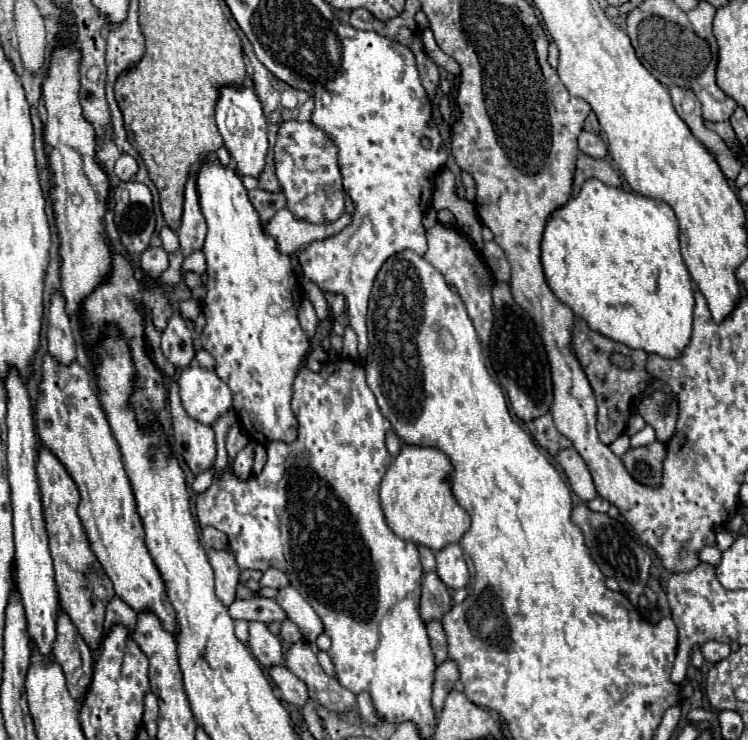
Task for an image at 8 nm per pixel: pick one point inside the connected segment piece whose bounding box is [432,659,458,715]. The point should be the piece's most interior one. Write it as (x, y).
(446, 674)

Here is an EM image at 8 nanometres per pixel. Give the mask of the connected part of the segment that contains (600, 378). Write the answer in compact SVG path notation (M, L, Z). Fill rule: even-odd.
M576 319L574 323L574 333L572 333L572 347L574 353L578 357L578 361L584 367L584 373L588 375L588 381L594 389L596 401L598 401L598 433L600 433L600 441L610 445L612 441L618 439L618 435L622 435L626 431L628 425L628 417L630 417L630 405L632 401L646 389L646 385L650 383L650 375L644 371L644 363L648 353L646 351L636 351L630 349L618 341L612 341L596 331L592 331L588 327L588 323L584 319ZM612 351L620 351L624 355L630 355L634 361L634 369L632 371L622 371L616 365L610 363L610 353Z

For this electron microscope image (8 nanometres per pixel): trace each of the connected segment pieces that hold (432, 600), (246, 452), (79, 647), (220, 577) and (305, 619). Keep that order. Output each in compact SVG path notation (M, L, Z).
M426 573L422 579L422 601L420 601L420 617L424 623L440 621L444 613L452 609L452 597L446 585L440 581L436 573Z
M250 441L234 459L232 459L232 473L238 479L246 479L252 475L252 463L254 463L254 447L256 443Z
M60 611L56 619L56 639L52 645L52 655L64 669L68 691L74 699L82 701L86 687L92 681L92 651L76 631L66 611Z
M208 549L208 559L214 569L216 579L216 595L224 605L230 605L236 597L236 585L240 581L240 569L236 565L234 553Z
M292 585L282 587L278 591L276 603L286 611L288 619L292 619L300 627L300 633L304 635L306 641L310 641L310 643L316 641L316 637L324 631L322 621L316 615L316 611L308 605L308 601Z

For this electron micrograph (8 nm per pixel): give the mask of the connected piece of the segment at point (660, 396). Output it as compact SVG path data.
M656 391L652 395L642 397L638 403L638 413L646 419L648 425L656 429L658 441L666 443L674 435L678 419L678 403L670 395Z

